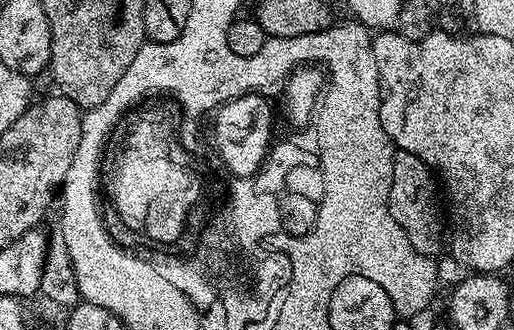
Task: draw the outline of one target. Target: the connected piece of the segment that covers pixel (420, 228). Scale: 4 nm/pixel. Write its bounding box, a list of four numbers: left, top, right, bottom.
[388,151,445,257]

